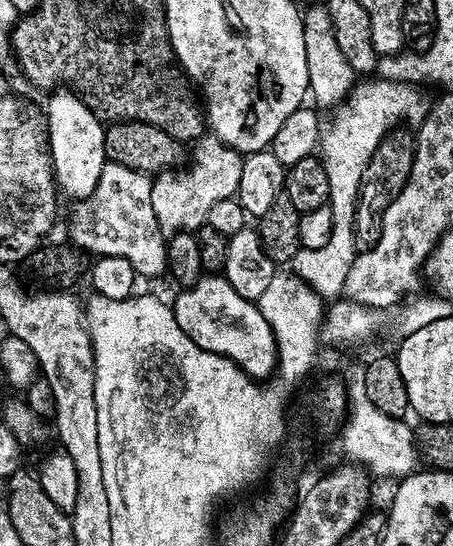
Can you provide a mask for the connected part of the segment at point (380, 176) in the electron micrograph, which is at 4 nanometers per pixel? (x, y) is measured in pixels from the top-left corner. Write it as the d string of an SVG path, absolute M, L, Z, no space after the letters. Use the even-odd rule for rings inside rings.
M396 128L383 137L363 173L363 183L359 186L359 203L355 209L356 247L369 247L378 238L385 208L389 208L391 201L399 195L413 168L416 135L403 129L407 128Z

